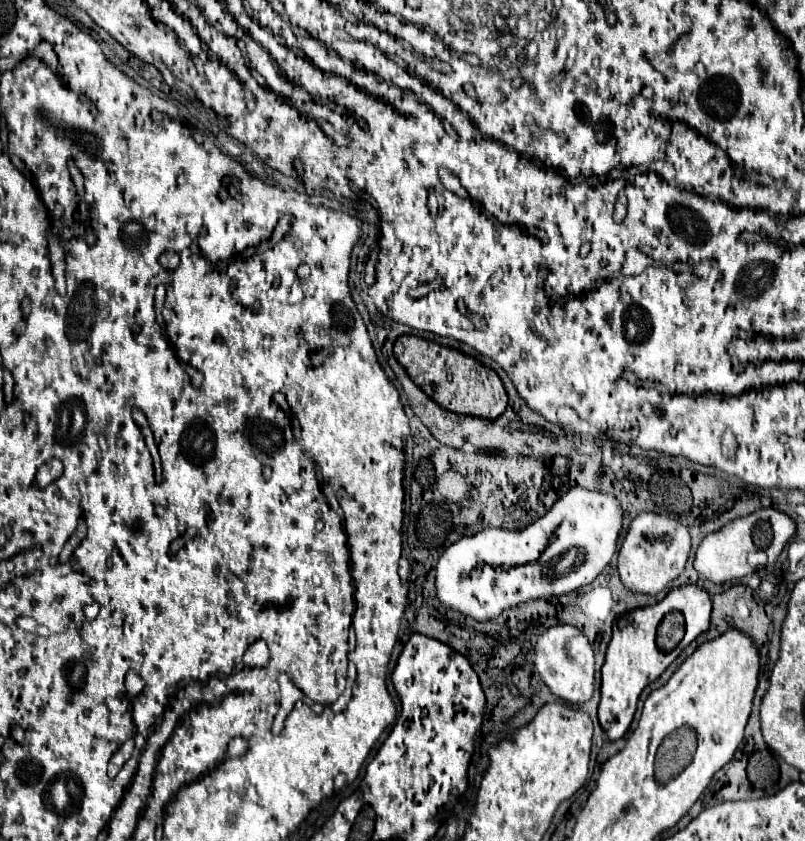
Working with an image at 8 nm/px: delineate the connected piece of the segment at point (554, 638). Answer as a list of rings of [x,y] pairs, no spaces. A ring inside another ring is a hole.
[[[574,625],[548,627],[534,645],[534,667],[548,689],[562,701],[580,705],[592,697],[594,691],[594,655],[588,637]]]

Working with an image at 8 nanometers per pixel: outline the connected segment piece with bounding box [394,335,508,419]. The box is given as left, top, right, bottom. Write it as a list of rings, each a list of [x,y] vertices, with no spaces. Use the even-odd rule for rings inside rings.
[[[400,335],[396,339],[394,357],[406,369],[410,379],[442,409],[482,419],[496,419],[496,415],[506,411],[508,395],[500,377],[482,363],[478,365],[472,357],[414,335]]]

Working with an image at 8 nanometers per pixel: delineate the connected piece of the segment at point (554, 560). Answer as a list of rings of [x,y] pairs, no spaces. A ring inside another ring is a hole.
[[[578,485],[570,487],[564,495],[558,497],[558,501],[548,509],[544,517],[540,517],[522,531],[508,533],[504,529],[484,529],[472,537],[462,537],[454,545],[450,545],[442,553],[436,569],[438,597],[446,607],[462,611],[464,615],[470,615],[478,621],[486,621],[500,615],[504,609],[518,605],[520,601],[524,603],[538,597],[564,595],[584,585],[590,585],[616,553],[618,535],[622,529],[622,515],[624,511],[614,495],[598,489],[584,489]]]

